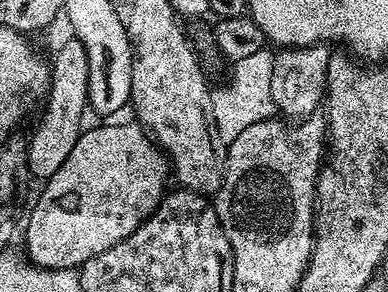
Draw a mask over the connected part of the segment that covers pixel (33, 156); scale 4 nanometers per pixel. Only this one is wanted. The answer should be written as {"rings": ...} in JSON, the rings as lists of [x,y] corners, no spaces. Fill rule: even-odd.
{"rings":[[[68,37],[68,42],[59,46],[55,59],[49,62],[49,91],[47,111],[43,114],[43,123],[35,130],[35,135],[27,142],[27,169],[30,177],[46,180],[65,164],[69,152],[73,152],[73,144],[77,144],[83,122],[83,109],[88,109],[87,93],[89,92],[89,56],[85,56],[85,48],[78,38]]]}

